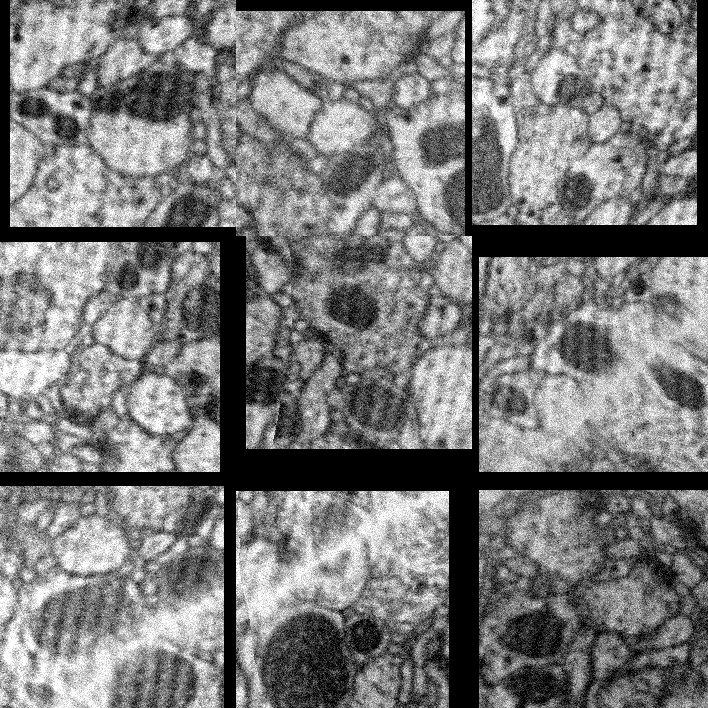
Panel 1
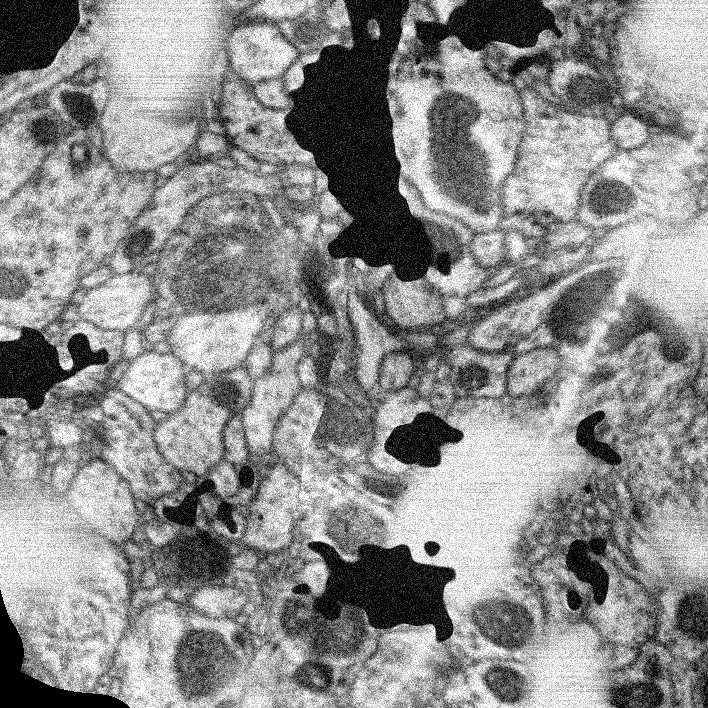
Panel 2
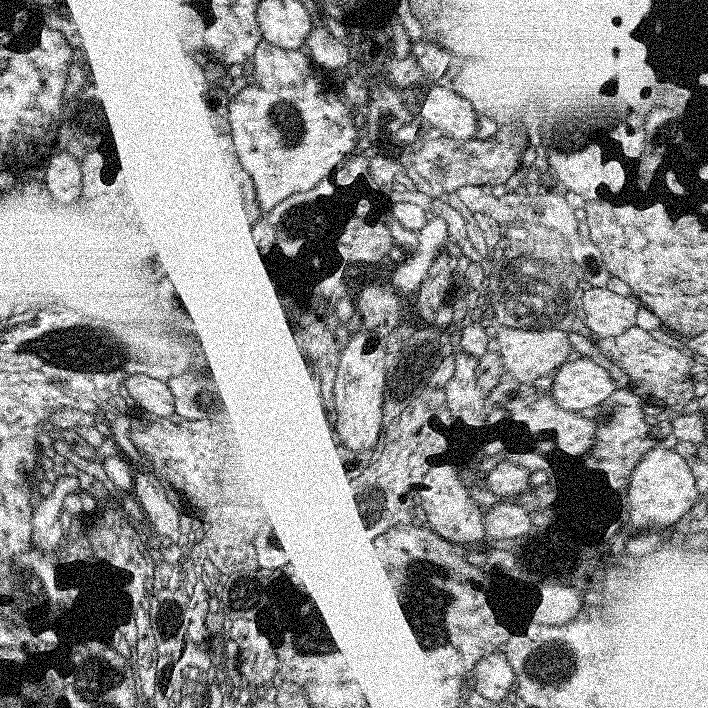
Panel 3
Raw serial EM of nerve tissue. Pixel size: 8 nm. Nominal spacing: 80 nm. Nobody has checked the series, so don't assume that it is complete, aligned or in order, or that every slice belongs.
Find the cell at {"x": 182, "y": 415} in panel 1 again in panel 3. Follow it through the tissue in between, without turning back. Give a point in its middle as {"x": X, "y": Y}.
{"x": 583, "y": 384}

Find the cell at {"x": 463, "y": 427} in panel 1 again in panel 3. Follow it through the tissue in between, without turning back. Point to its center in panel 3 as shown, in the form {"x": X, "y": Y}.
{"x": 360, "y": 386}

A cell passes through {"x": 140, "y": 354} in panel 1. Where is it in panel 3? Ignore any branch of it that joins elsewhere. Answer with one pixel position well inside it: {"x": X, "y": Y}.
{"x": 607, "y": 312}

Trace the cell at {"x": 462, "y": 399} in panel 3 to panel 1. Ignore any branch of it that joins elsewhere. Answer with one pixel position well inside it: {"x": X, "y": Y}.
{"x": 314, "y": 409}

